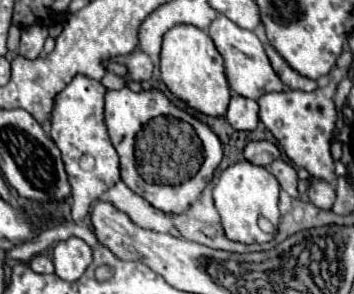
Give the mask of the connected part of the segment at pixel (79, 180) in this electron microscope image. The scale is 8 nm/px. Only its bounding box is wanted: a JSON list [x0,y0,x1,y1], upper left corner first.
[51,75,121,223]

